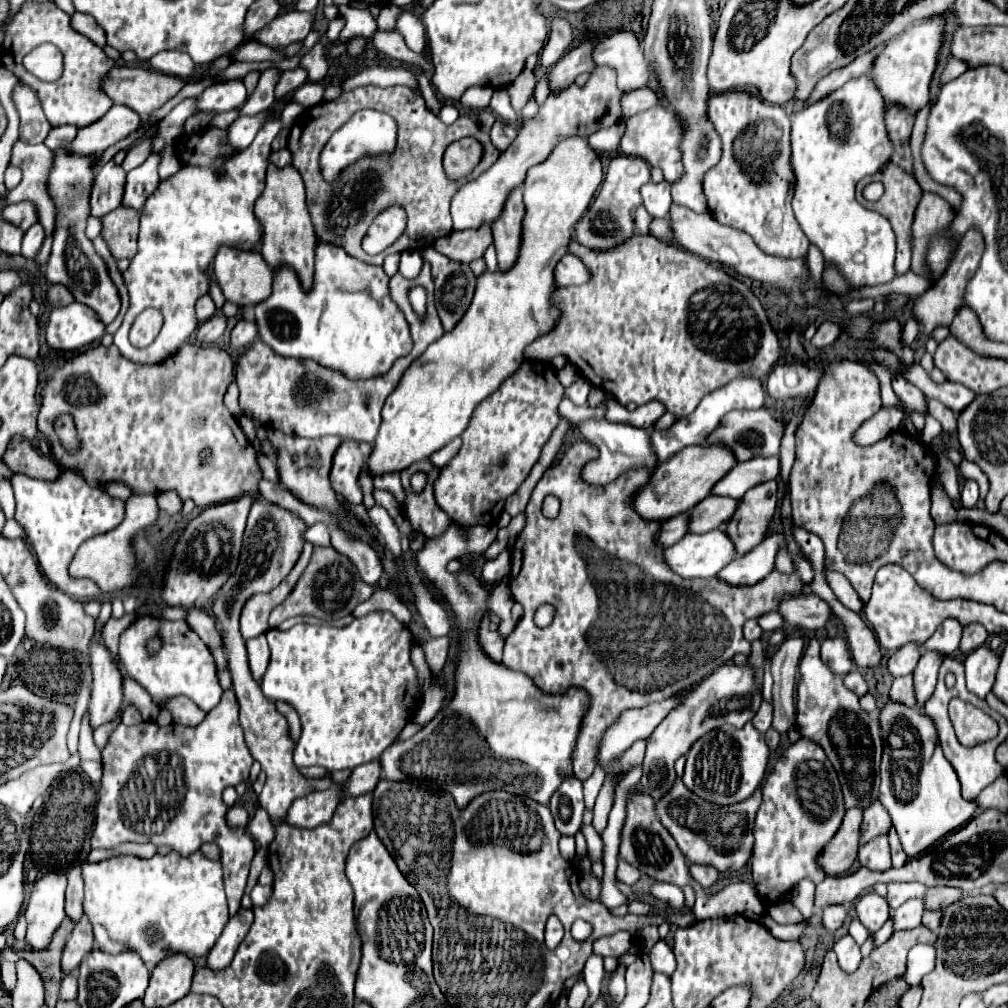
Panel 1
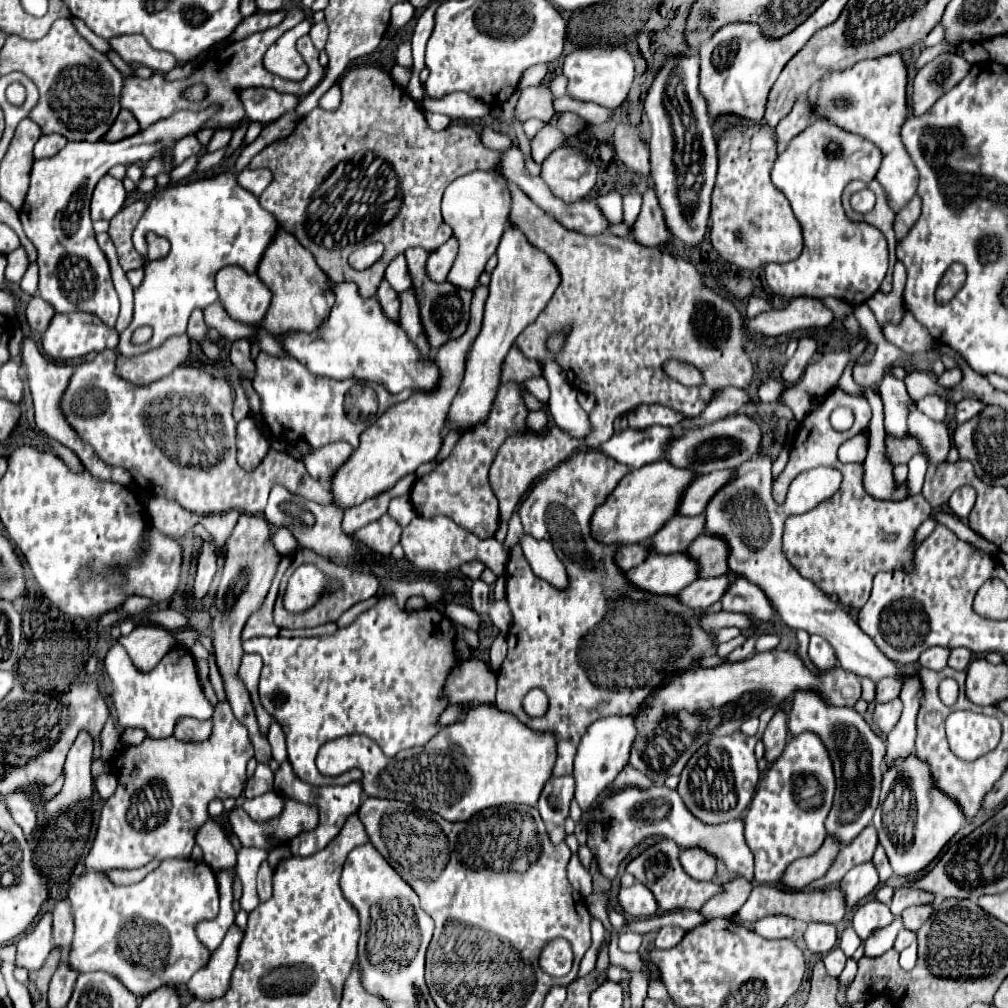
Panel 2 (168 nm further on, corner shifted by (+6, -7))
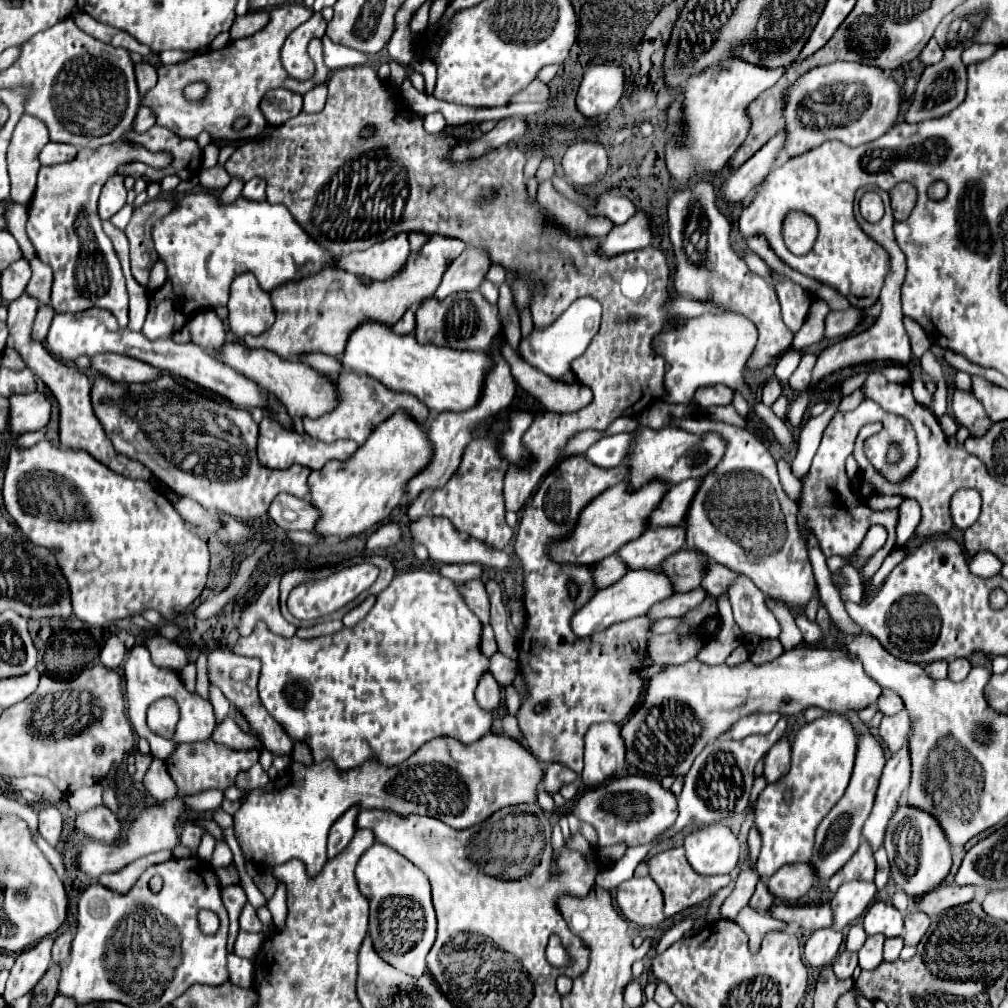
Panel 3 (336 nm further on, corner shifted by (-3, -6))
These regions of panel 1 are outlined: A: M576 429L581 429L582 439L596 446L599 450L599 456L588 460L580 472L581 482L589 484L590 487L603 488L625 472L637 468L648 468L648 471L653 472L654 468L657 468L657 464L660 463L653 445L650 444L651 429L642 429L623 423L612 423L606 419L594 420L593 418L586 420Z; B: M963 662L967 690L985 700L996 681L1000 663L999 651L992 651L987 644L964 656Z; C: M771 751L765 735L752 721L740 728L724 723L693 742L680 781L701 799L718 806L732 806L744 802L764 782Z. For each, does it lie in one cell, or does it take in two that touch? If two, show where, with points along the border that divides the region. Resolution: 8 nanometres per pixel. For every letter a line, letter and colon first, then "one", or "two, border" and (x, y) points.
A: one
B: one
C: one

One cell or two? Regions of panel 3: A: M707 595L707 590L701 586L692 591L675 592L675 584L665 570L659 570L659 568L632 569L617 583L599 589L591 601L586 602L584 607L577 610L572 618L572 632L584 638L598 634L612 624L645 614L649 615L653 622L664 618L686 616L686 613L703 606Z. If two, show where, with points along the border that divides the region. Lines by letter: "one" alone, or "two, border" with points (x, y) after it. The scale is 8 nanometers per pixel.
A: two, border (674, 592), (656, 602), (647, 613)

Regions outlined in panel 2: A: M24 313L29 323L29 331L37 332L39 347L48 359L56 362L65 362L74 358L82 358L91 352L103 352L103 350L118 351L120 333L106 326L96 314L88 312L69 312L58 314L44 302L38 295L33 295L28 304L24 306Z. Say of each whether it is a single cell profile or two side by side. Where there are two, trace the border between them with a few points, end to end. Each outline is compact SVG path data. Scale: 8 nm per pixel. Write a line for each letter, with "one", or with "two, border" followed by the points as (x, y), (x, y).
A: two, border (55, 312), (46, 328), (38, 336)

